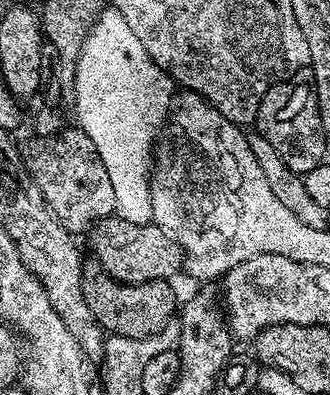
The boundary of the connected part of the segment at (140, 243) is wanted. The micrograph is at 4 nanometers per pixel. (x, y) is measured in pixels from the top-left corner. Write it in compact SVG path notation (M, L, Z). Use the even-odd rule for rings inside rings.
M114 214L105 217L104 220L98 220L88 236L89 248L93 251L90 253L103 266L103 270L116 280L119 278L143 280L161 274L171 280L184 267L182 249L161 227L152 222L147 224L127 222L123 217Z

